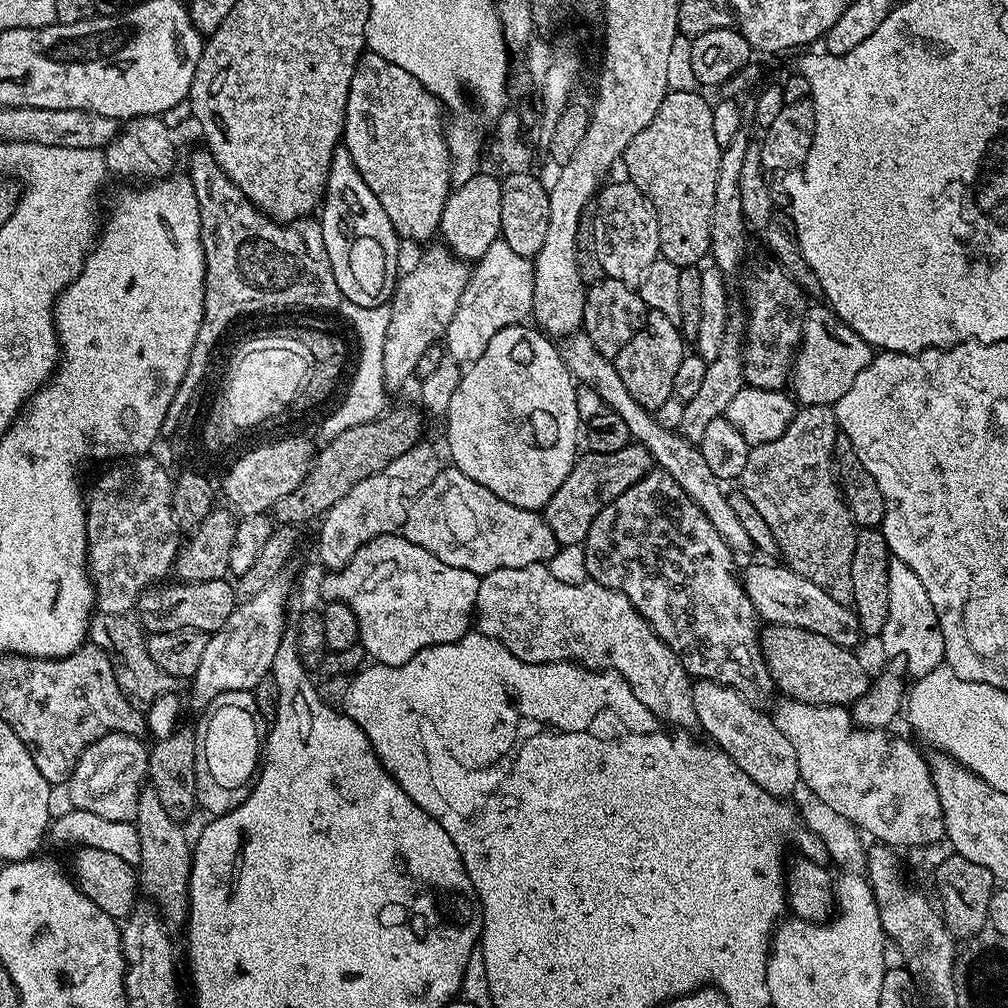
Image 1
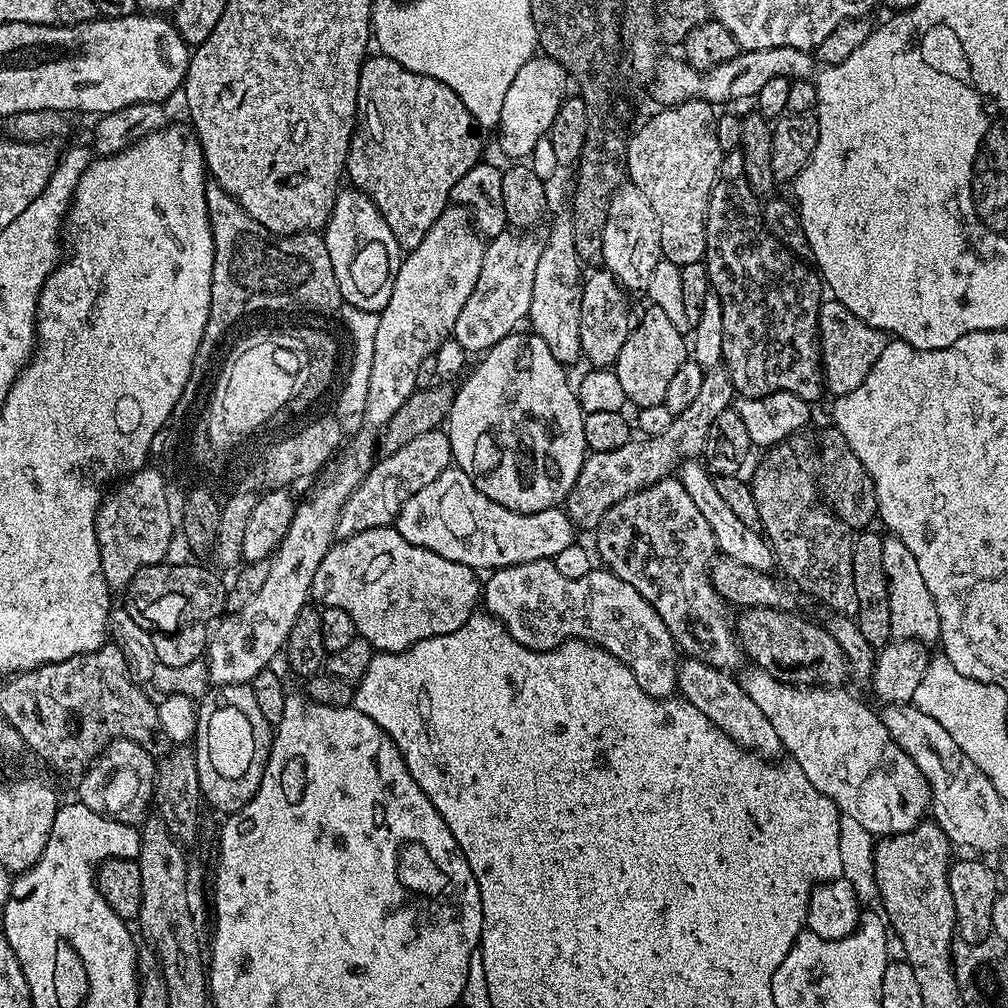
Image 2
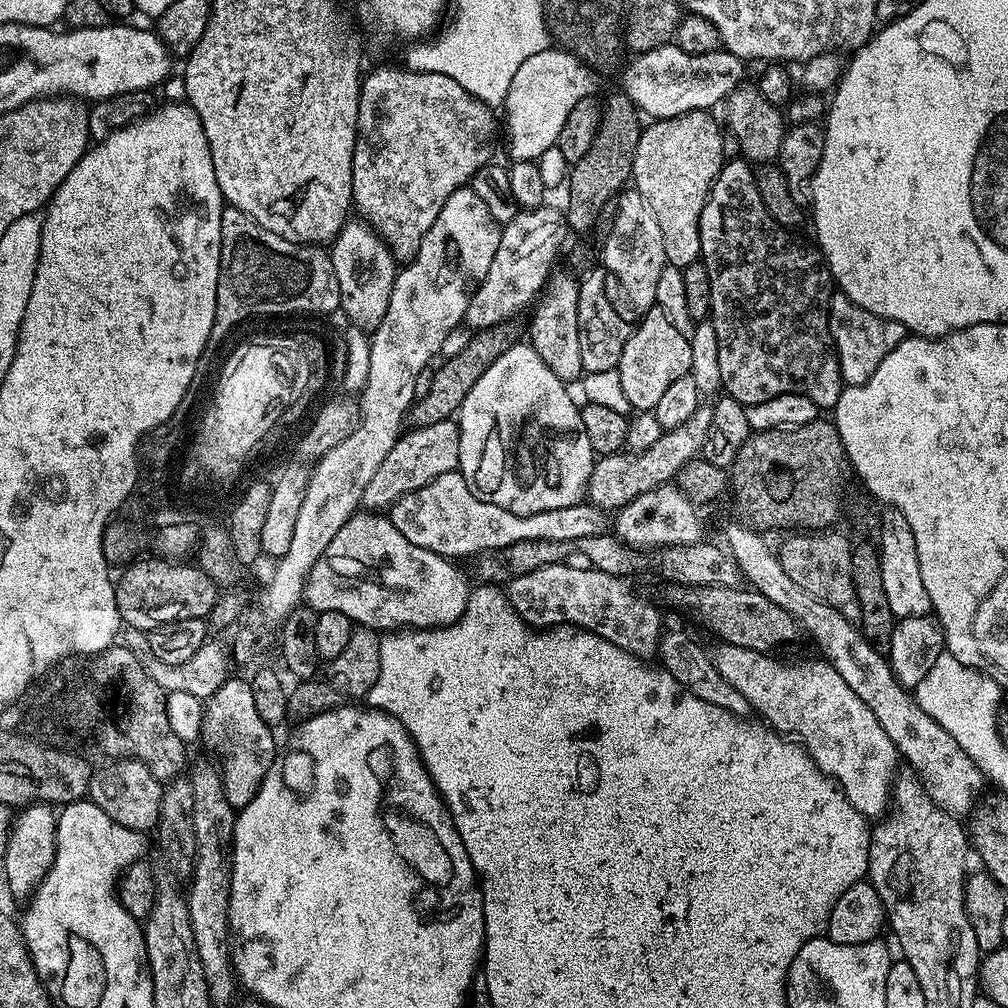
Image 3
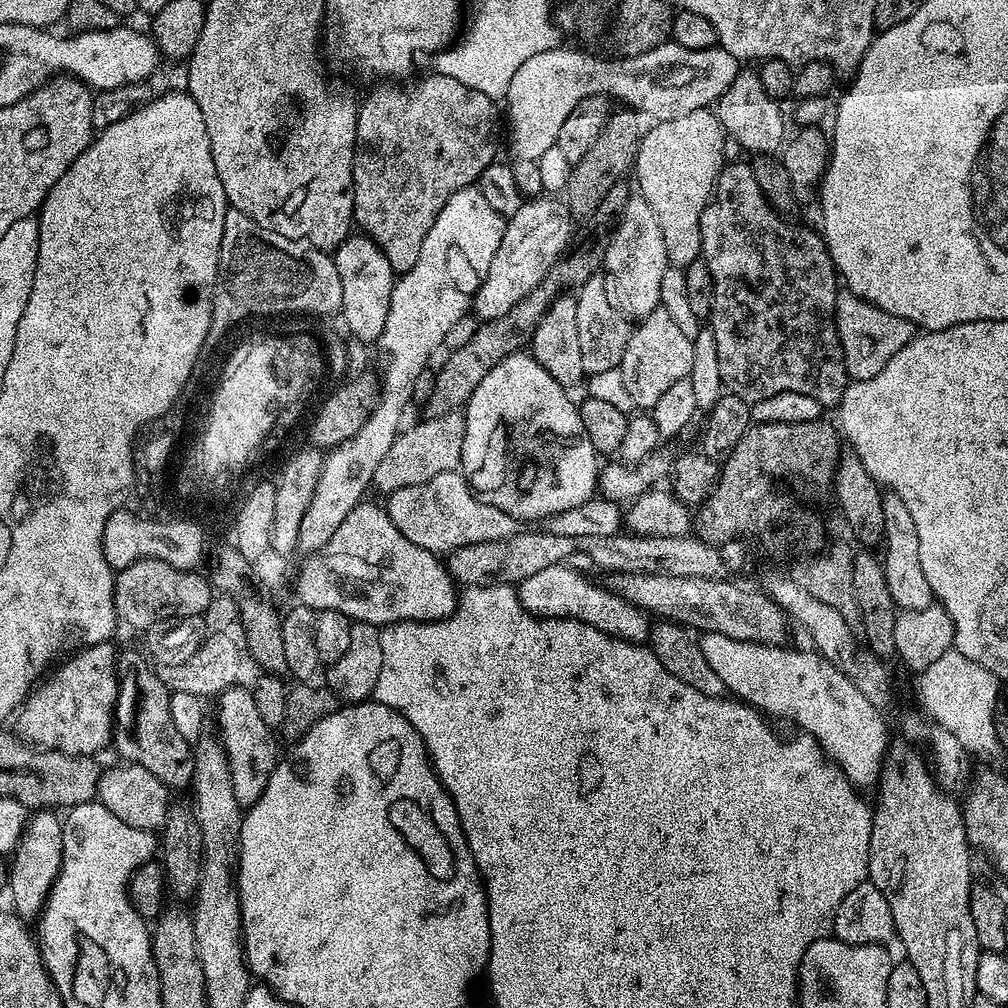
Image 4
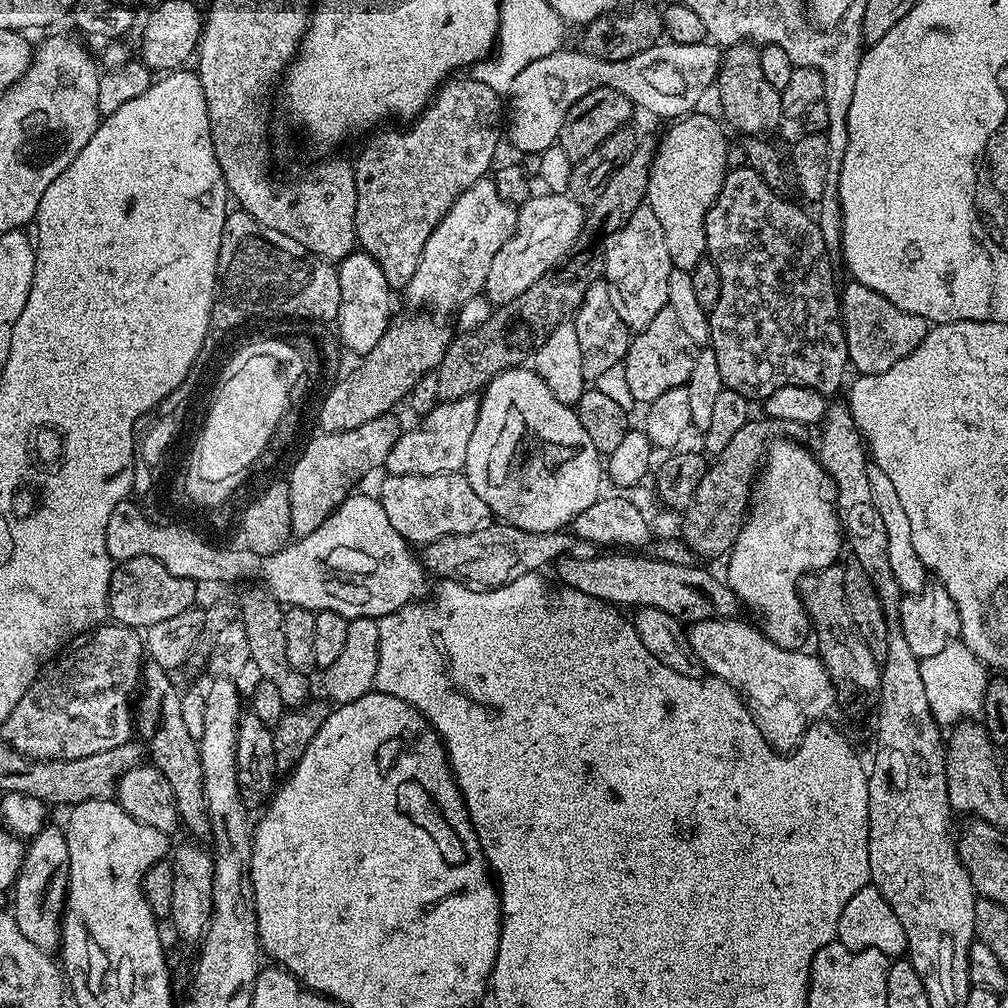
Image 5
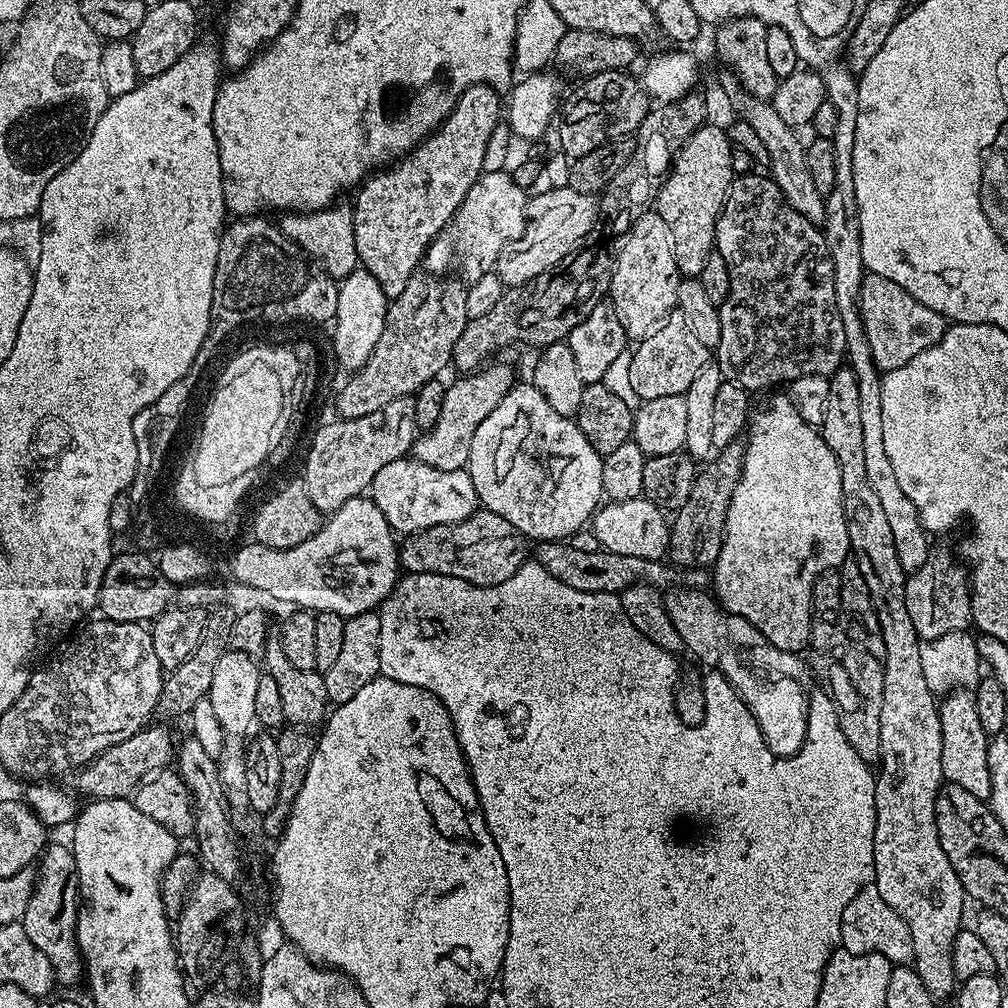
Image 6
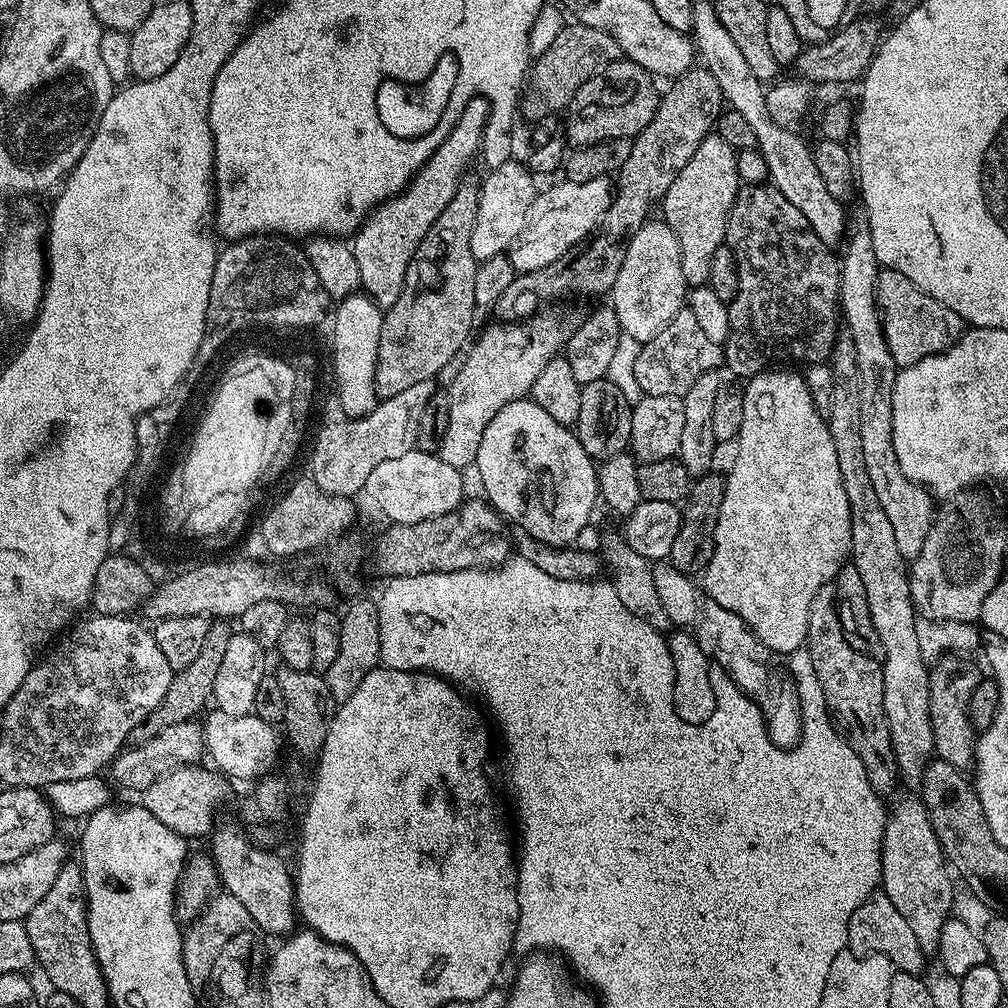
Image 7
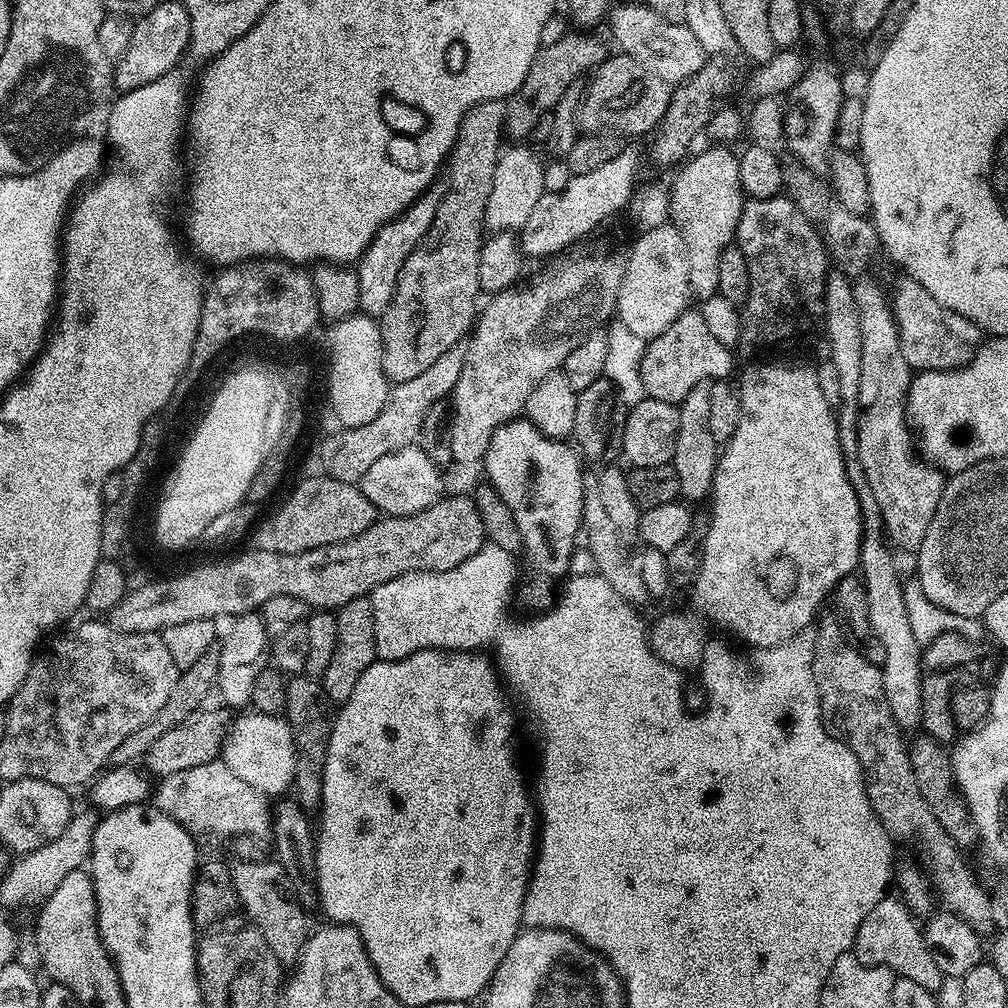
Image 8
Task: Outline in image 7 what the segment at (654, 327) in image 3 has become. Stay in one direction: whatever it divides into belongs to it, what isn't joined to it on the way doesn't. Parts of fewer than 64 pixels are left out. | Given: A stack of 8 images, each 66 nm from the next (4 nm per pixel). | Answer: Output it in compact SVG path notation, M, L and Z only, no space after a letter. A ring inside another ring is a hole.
M686 306L664 327L662 334L654 334L654 338L641 343L638 362L634 362L634 378L638 378L638 386L643 395L683 398L686 390L694 386L694 378L703 372L719 369L723 362L723 347L706 338L702 326L698 326L698 318L694 318Z

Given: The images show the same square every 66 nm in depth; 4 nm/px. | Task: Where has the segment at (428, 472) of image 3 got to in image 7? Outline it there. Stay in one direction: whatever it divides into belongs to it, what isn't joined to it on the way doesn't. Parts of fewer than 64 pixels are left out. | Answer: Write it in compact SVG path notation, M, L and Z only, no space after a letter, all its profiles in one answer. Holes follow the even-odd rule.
M544 315L519 322L495 322L480 337L475 337L476 345L474 340L467 349L468 357L466 352L459 361L460 369L453 374L452 385L446 388L450 422L438 449L442 462L461 470L471 469L476 463L478 446L482 446L482 434L494 414L510 402L525 399L532 391L534 378L542 374L542 366L567 345L569 333L566 328L564 332L559 318Z

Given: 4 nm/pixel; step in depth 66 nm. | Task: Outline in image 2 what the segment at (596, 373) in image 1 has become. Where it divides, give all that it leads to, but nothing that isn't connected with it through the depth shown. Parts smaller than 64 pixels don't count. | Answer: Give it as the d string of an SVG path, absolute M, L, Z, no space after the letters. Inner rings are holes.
M693 458L683 461L678 468L678 479L680 485L686 490L686 494L690 494L694 506L698 506L702 518L706 518L710 530L716 539L716 546L721 556L729 556L734 558L734 562L742 562L742 566L750 566L759 572L771 573L774 568L774 557L772 554L772 546L767 539L759 531L750 529L734 514L725 499L721 497L716 489L716 479L709 472L699 459Z

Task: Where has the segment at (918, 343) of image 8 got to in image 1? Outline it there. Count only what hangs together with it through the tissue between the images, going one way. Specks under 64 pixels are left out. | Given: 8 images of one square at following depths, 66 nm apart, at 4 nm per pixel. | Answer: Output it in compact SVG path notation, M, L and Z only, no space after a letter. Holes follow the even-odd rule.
M816 302L812 305L804 313L804 329L792 365L790 388L801 405L835 406L838 398L854 386L854 378L858 378L860 371L871 362L874 349L861 336L854 334L854 330L850 330L850 326L846 326L846 322L842 322L842 318L838 318L827 303Z

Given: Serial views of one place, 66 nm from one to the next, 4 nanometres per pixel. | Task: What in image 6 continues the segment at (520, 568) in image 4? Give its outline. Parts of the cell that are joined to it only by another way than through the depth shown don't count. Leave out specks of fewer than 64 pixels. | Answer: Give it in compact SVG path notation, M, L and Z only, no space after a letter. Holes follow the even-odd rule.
M477 510L470 518L453 524L442 526L430 526L421 532L411 533L403 541L399 549L400 562L403 571L408 574L425 572L426 574L446 574L450 578L462 578L468 584L474 584L477 588L492 588L496 584L506 582L517 570L525 564L530 556L529 541L506 518L487 510Z

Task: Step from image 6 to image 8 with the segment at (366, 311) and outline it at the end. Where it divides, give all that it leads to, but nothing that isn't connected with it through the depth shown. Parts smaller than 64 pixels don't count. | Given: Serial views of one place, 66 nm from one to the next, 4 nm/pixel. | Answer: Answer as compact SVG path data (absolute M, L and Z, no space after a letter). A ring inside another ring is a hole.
M357 314L335 321L333 328L336 329L332 332L332 362L330 361L327 365L328 393L326 393L326 399L331 404L333 417L337 421L340 419L344 428L366 426L366 422L374 422L374 418L382 414L390 395L390 381L384 373L384 347L380 325L371 316Z

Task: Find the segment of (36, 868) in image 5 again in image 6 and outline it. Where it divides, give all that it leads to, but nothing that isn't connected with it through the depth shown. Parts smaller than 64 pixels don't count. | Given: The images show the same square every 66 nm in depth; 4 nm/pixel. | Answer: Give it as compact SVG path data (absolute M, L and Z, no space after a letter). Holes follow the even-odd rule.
M67 843L45 847L38 861L38 879L32 889L32 897L26 906L22 921L26 938L46 954L52 967L53 977L64 984L81 983L85 975L84 960L80 956L80 945L76 942L76 913L82 903L80 899L80 878L76 871L74 854Z

